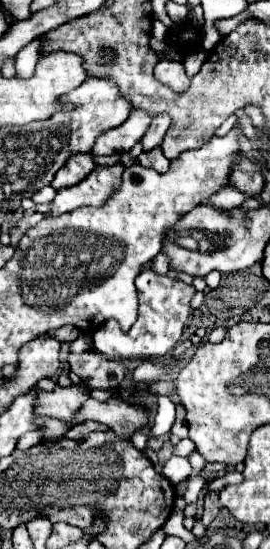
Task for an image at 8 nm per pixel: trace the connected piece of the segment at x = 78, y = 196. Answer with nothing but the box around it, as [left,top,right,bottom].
[51,163,125,215]

